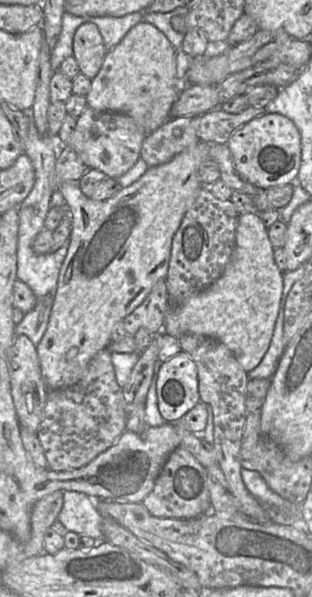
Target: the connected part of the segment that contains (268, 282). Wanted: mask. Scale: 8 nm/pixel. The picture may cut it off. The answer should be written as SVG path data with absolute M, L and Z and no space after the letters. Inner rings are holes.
M256 212L239 215L236 240L231 258L222 275L209 287L191 296L181 304L170 304L165 315L162 332L179 338L185 334L203 335L223 343L234 355L242 369L249 373L265 356L273 337L284 291L283 272L274 261L273 246L268 237L267 226Z

